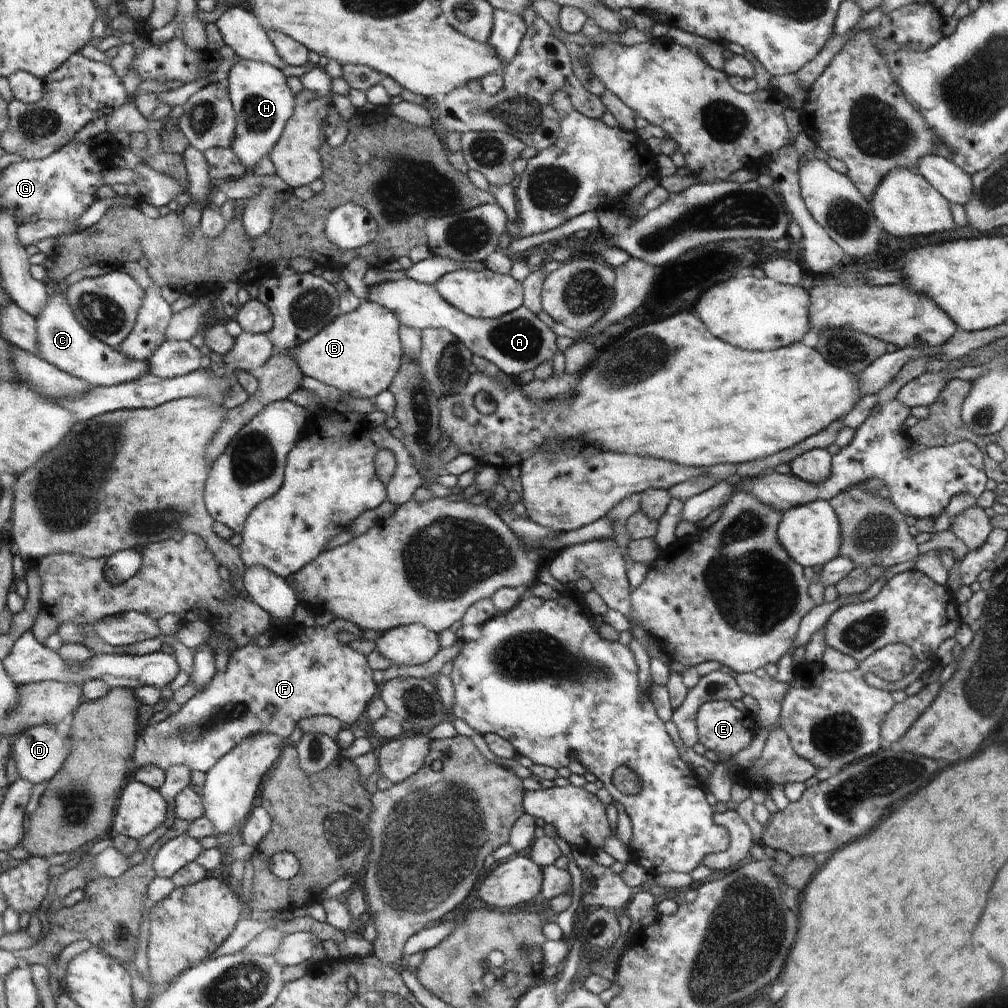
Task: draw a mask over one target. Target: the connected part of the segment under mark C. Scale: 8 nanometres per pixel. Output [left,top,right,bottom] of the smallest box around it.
[38,293,148,387]

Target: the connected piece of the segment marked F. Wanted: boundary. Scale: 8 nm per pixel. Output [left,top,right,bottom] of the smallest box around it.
[132,618,378,773]

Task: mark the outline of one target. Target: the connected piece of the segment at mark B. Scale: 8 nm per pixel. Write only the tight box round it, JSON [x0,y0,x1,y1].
[282,300,403,398]

